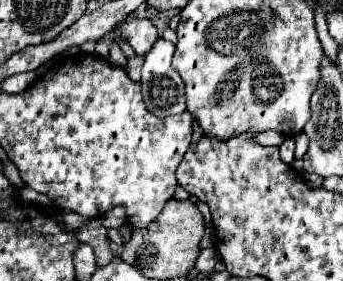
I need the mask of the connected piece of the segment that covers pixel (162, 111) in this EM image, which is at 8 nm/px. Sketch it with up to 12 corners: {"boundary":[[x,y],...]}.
{"boundary":[[160,38],[144,56],[146,108],[158,118],[186,110],[184,82]]}

